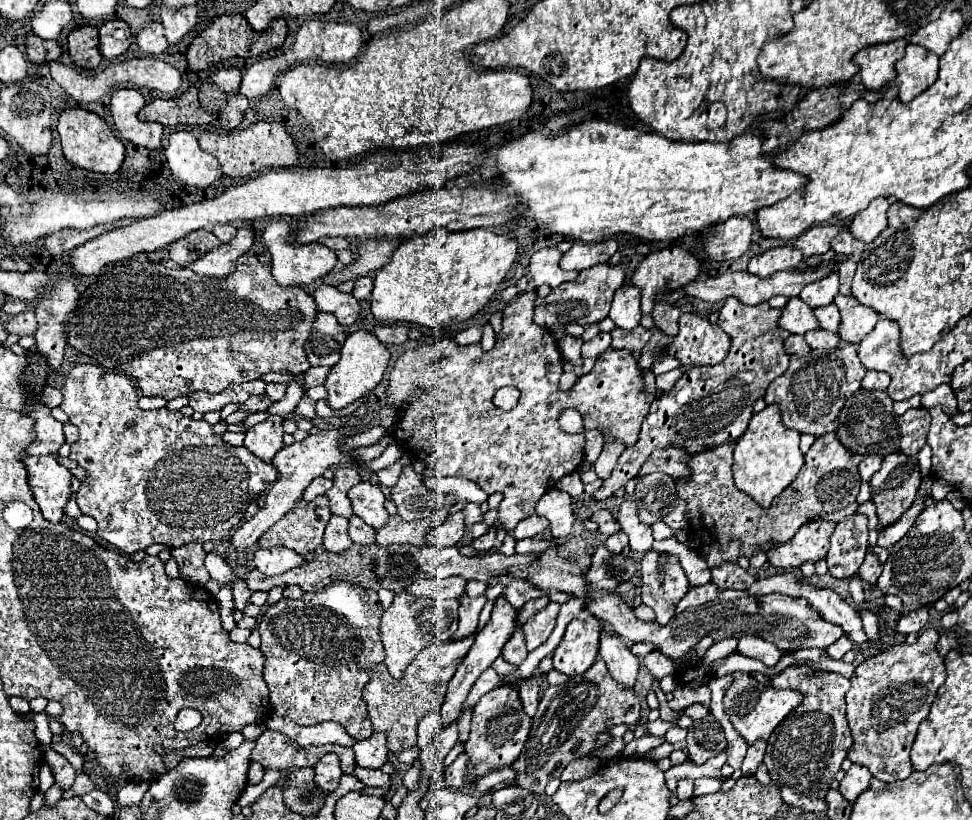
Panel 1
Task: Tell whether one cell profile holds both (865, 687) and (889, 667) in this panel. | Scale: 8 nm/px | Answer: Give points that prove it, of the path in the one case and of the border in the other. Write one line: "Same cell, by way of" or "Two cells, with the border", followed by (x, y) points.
Same cell, by way of (882, 680)

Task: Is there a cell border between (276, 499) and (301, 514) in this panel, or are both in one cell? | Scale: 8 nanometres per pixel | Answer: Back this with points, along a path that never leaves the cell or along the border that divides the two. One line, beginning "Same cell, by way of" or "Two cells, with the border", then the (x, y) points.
Two cells, with the border (257, 543), (258, 539), (274, 523), (277, 523), (286, 513), (289, 513), (290, 509), (293, 509), (294, 505), (302, 498)

